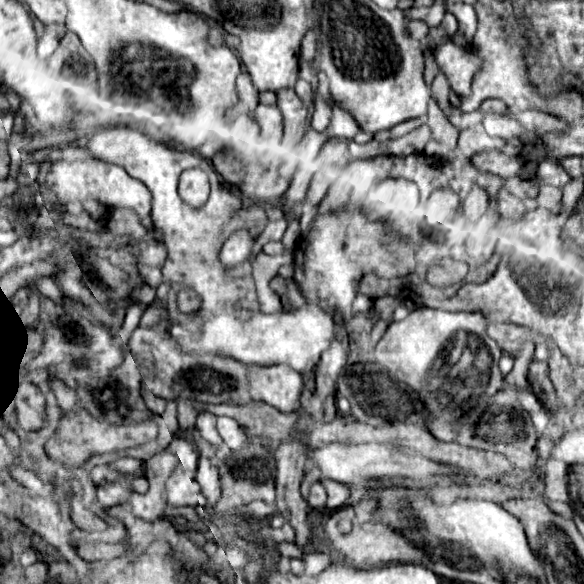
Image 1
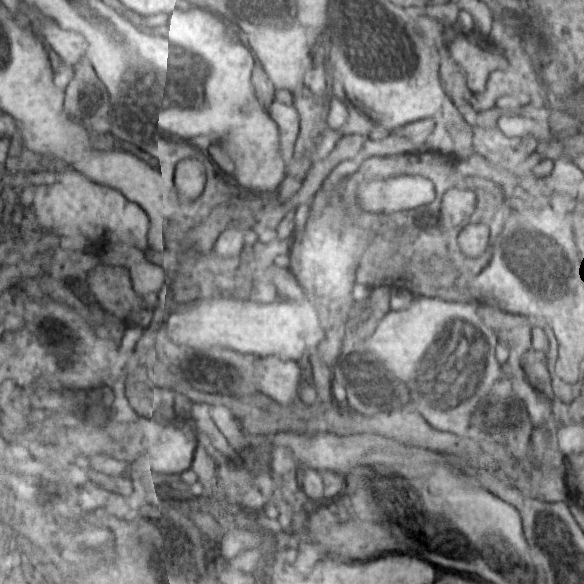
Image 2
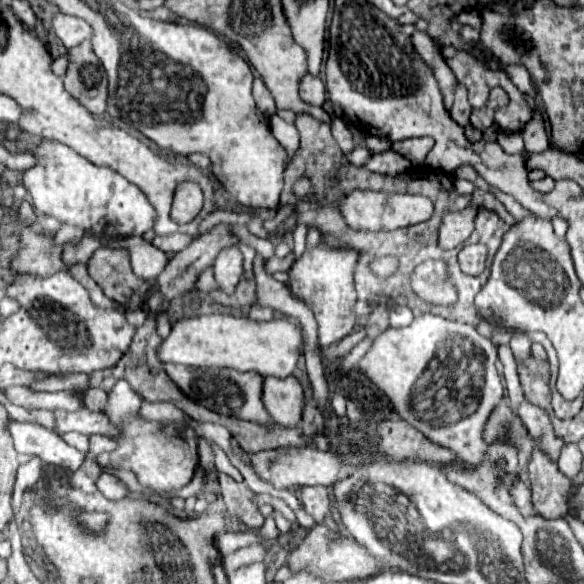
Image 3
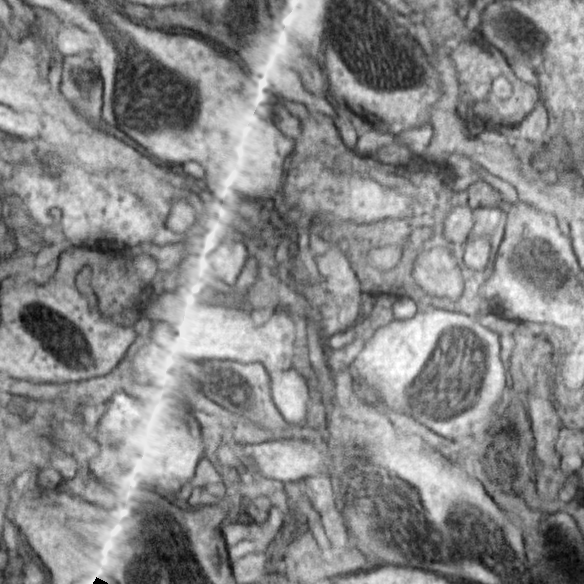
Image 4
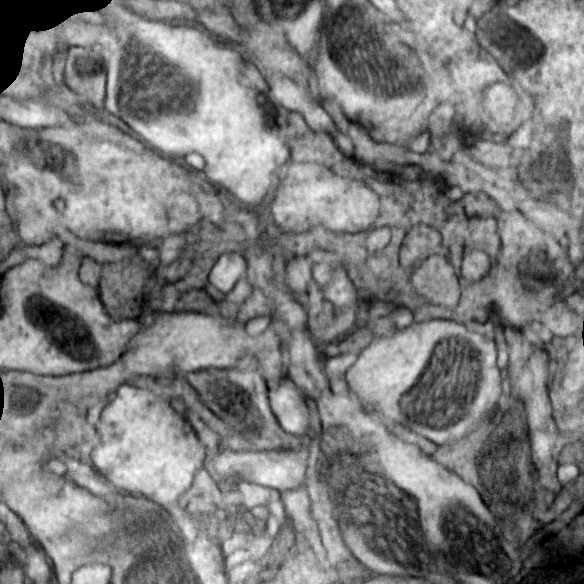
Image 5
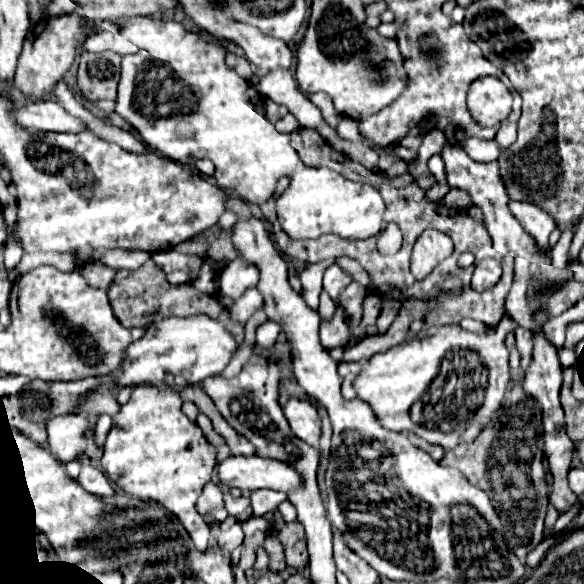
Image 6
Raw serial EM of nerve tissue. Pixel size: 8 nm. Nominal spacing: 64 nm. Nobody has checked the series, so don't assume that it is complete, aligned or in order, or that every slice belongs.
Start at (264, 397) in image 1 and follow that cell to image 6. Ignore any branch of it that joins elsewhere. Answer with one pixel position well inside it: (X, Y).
(302, 416)

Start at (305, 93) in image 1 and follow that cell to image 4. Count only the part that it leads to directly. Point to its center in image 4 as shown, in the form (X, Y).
(310, 73)

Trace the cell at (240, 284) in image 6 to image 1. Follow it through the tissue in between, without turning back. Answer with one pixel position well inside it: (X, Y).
(238, 249)

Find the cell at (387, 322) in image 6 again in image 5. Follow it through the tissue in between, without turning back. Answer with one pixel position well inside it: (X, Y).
(382, 308)

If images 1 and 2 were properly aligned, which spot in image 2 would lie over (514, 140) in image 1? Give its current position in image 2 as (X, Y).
(529, 138)

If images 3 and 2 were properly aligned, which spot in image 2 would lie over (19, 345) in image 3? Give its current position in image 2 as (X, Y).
(19, 362)

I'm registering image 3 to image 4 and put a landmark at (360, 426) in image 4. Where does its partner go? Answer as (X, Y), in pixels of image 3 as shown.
(357, 435)

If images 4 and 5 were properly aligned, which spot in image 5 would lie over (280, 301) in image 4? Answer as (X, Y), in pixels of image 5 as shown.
(277, 310)

